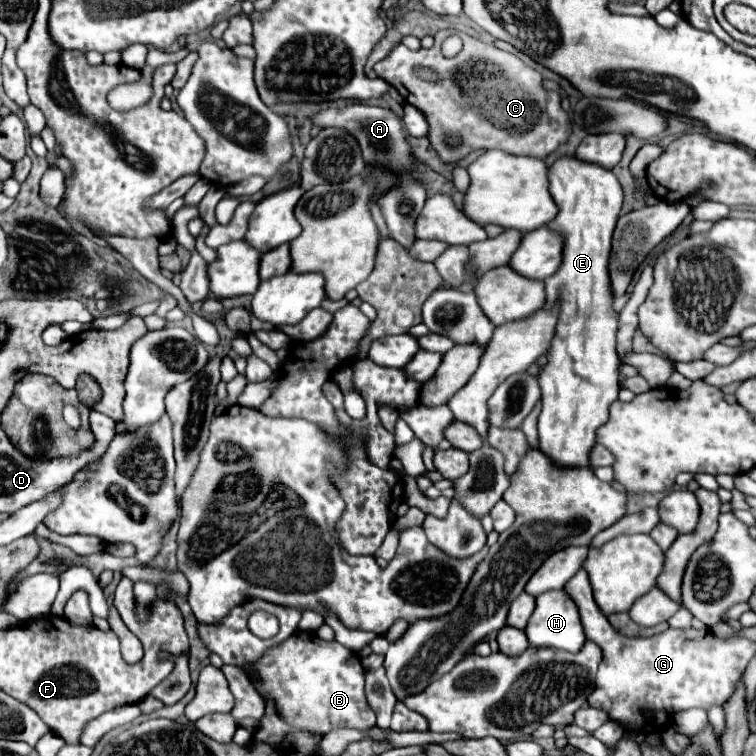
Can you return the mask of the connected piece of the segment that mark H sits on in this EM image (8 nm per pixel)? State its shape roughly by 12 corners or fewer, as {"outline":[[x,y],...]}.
{"outline":[[564,591],[536,597],[526,625],[532,647],[578,653],[584,631]]}

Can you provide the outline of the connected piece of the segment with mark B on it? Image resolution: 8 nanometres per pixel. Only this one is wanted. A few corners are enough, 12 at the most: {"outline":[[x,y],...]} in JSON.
{"outline":[[298,631],[252,665],[292,727],[368,729],[360,657]]}

